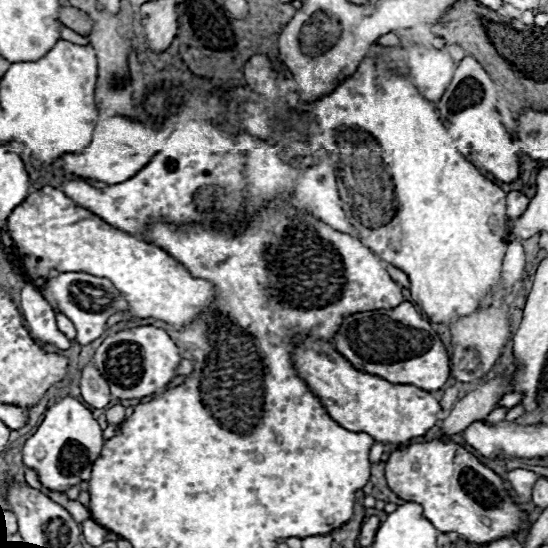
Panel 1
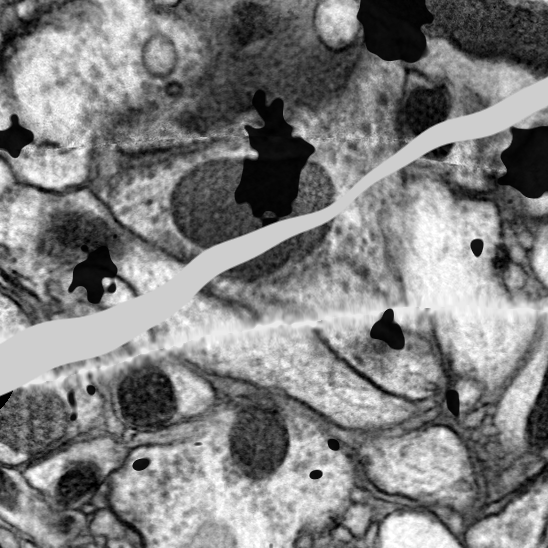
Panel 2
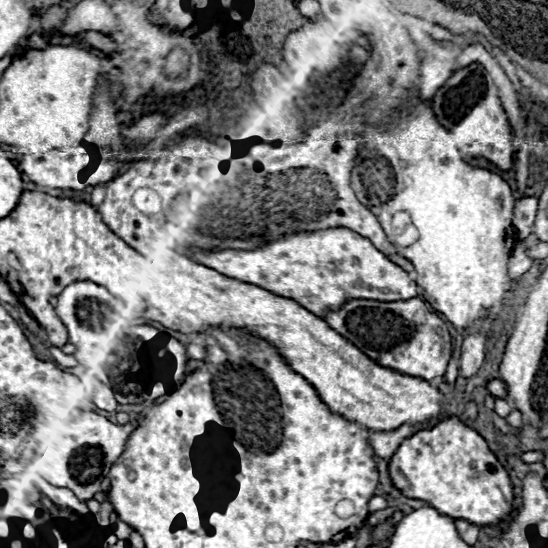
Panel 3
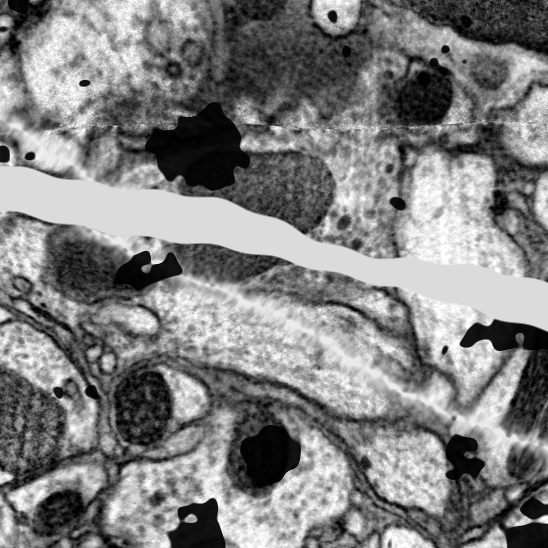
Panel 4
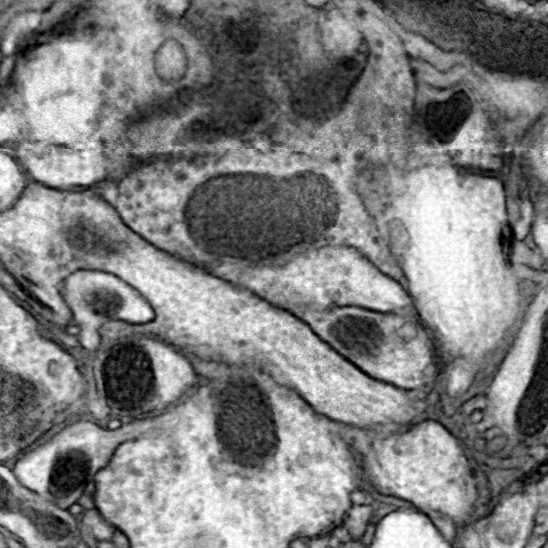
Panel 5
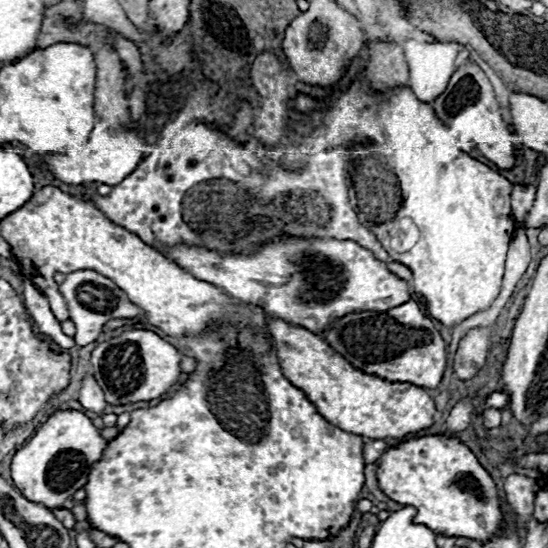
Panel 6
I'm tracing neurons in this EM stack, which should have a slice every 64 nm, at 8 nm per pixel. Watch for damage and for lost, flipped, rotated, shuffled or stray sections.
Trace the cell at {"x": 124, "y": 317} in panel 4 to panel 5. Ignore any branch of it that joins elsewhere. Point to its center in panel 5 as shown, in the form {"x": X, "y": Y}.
{"x": 95, "y": 296}

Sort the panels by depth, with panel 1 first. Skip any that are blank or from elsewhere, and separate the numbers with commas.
1, 6, 3, 5, 2, 4

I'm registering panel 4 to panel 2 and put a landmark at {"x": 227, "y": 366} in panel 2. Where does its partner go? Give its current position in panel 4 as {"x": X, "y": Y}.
{"x": 216, "y": 358}

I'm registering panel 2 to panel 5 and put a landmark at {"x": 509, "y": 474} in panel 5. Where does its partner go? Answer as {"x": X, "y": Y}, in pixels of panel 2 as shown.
{"x": 521, "y": 474}

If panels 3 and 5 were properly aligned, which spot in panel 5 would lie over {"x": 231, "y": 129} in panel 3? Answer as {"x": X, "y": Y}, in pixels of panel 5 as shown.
{"x": 236, "y": 120}

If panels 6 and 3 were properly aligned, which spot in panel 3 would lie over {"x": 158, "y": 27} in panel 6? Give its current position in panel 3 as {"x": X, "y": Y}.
{"x": 158, "y": 34}

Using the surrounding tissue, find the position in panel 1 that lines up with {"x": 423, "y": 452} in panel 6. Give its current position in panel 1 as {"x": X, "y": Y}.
{"x": 424, "y": 449}

